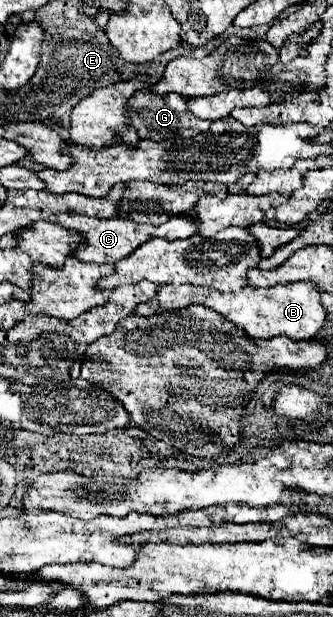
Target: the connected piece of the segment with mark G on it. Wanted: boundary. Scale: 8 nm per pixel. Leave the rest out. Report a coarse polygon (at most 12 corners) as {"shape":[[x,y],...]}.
{"shape":[[175,93],[135,97],[129,119],[141,139],[187,139],[211,121]]}

